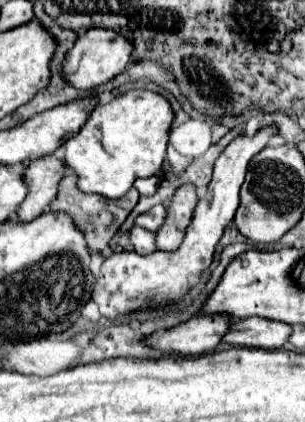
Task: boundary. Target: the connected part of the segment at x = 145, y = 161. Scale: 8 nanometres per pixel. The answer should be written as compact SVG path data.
M130 90L106 104L98 104L80 132L62 146L64 164L78 176L80 192L116 200L132 188L134 180L158 174L166 156L172 120L170 104L150 90Z

